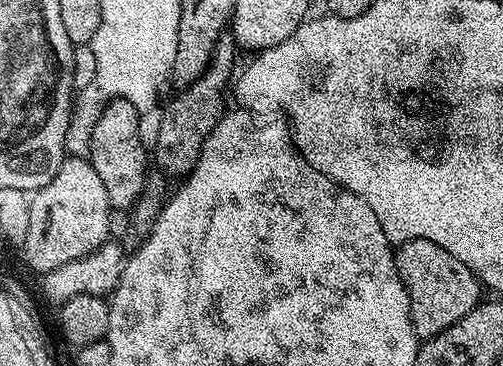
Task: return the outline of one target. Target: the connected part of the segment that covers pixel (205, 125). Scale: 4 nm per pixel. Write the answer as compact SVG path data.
M224 33L217 41L211 64L207 66L203 76L175 93L179 95L173 96L168 101L167 108L159 119L159 128L155 131L153 163L158 170L172 180L179 181L191 174L199 160L203 143L209 137L209 133L213 133L217 121L225 113L223 94L226 91L228 94L229 84L237 71L235 51L237 52L237 44L234 38Z

